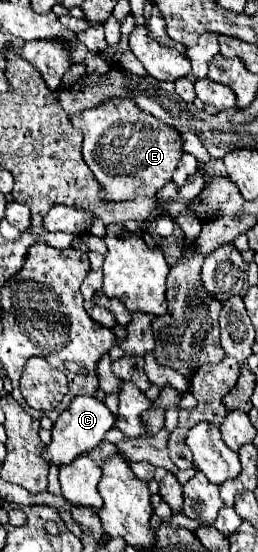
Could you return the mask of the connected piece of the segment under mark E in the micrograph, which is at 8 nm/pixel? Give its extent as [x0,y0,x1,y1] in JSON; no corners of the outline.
[72,102,182,200]

